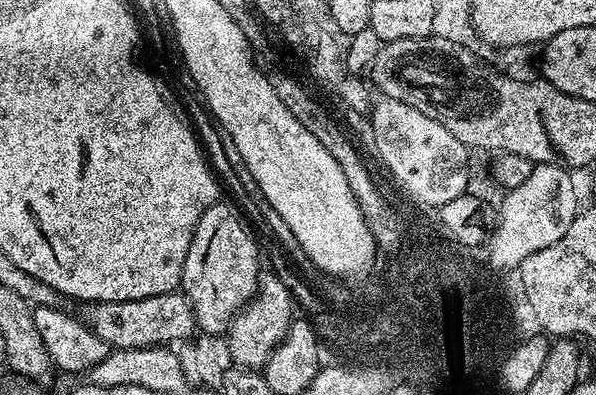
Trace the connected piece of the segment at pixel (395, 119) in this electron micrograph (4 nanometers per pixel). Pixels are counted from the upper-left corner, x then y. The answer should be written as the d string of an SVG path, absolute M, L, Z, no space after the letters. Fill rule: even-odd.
M392 99L376 102L370 108L370 117L371 139L380 161L417 202L437 209L445 205L445 201L453 201L453 197L468 194L467 182L471 179L471 171L467 168L469 148L457 141L441 121L433 121L433 117L425 117L421 109Z

